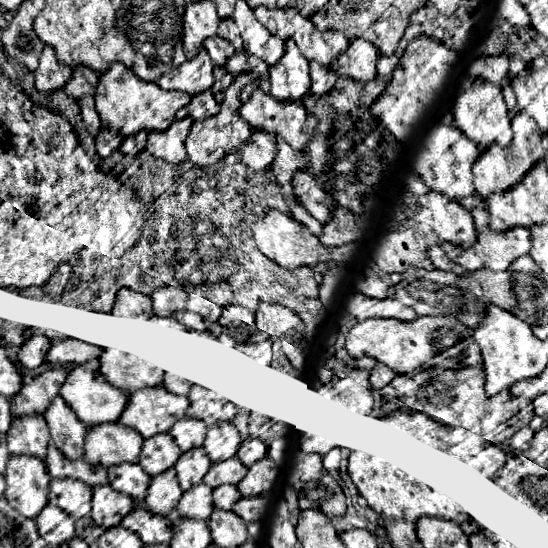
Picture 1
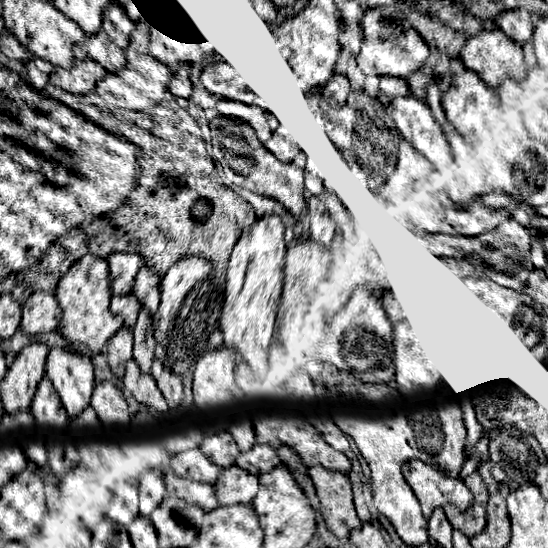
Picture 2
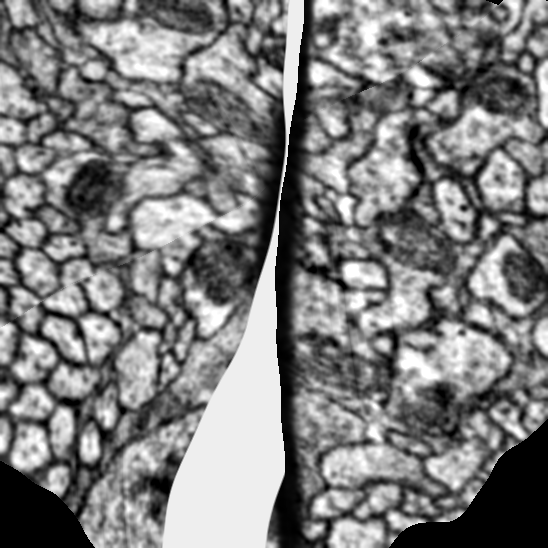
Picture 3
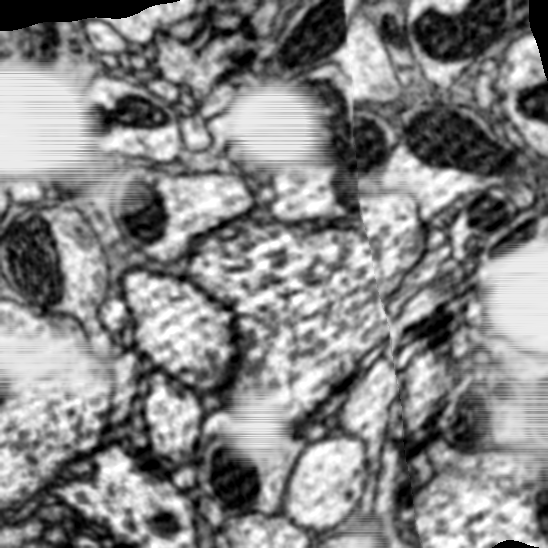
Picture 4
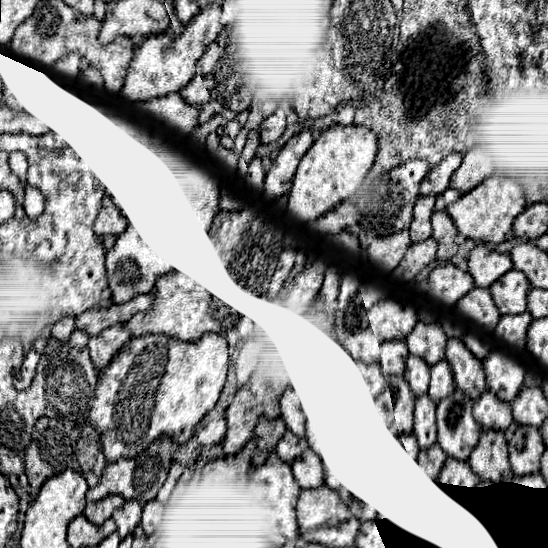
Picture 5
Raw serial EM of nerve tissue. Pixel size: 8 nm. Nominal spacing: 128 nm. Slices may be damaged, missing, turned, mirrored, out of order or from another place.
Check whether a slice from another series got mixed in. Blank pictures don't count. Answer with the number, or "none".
4

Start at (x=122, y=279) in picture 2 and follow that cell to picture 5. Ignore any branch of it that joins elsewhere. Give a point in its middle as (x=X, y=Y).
(x=476, y=166)

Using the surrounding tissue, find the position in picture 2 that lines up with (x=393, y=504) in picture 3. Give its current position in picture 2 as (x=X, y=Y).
(x=98, y=23)

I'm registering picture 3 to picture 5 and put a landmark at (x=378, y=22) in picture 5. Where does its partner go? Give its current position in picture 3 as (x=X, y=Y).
(x=345, y=381)

